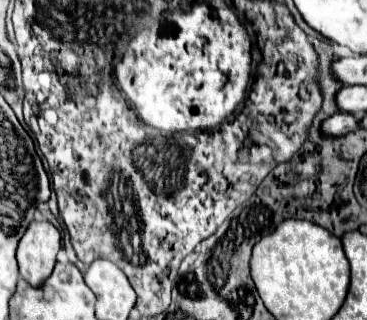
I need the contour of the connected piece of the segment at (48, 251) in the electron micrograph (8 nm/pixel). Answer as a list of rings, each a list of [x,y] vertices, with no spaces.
[[[33,221],[17,247],[19,273],[31,287],[41,287],[55,267],[61,235],[49,221]]]

